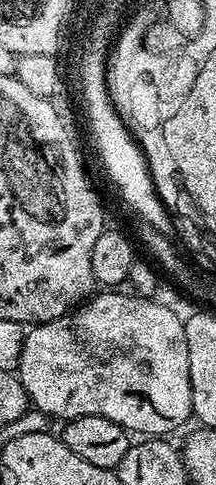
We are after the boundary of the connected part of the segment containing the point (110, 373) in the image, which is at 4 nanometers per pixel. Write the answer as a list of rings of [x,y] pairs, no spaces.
[[[99,293],[61,317],[32,325],[24,333],[17,367],[19,383],[25,388],[30,405],[48,419],[105,416],[105,420],[121,424],[135,436],[170,435],[171,414],[190,415],[193,404],[185,324],[155,298]]]

